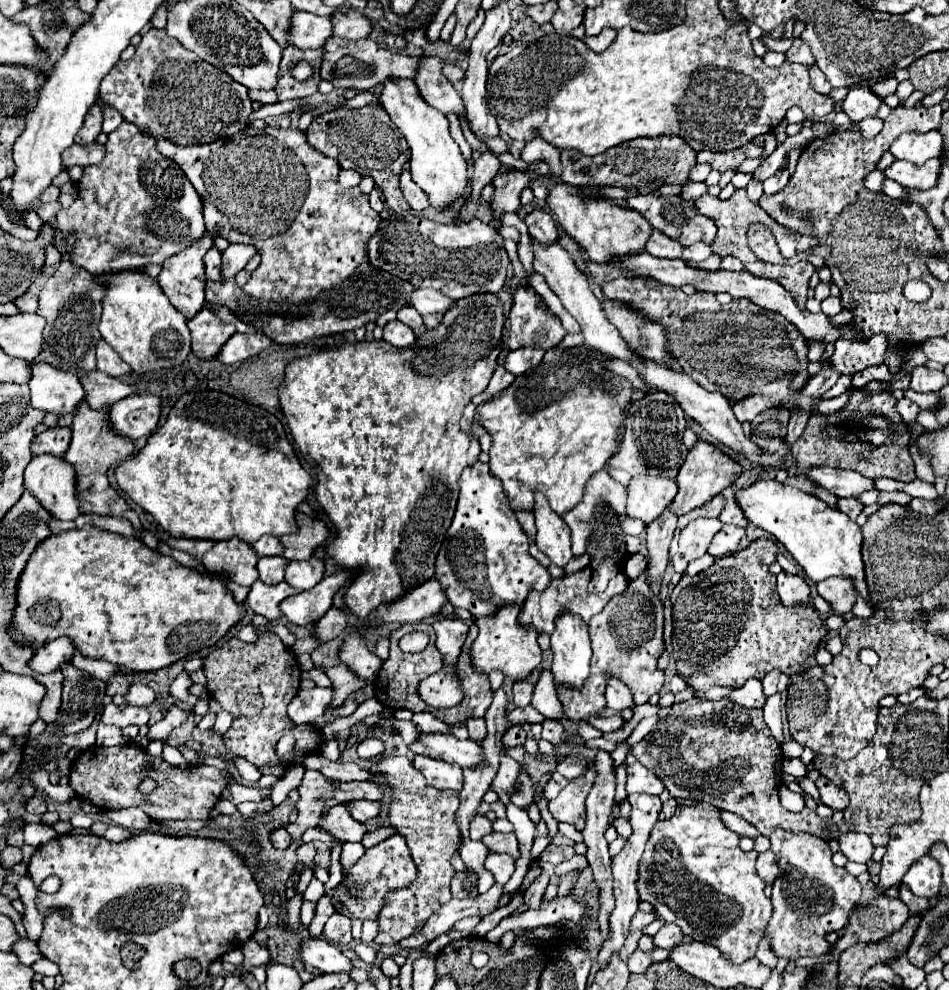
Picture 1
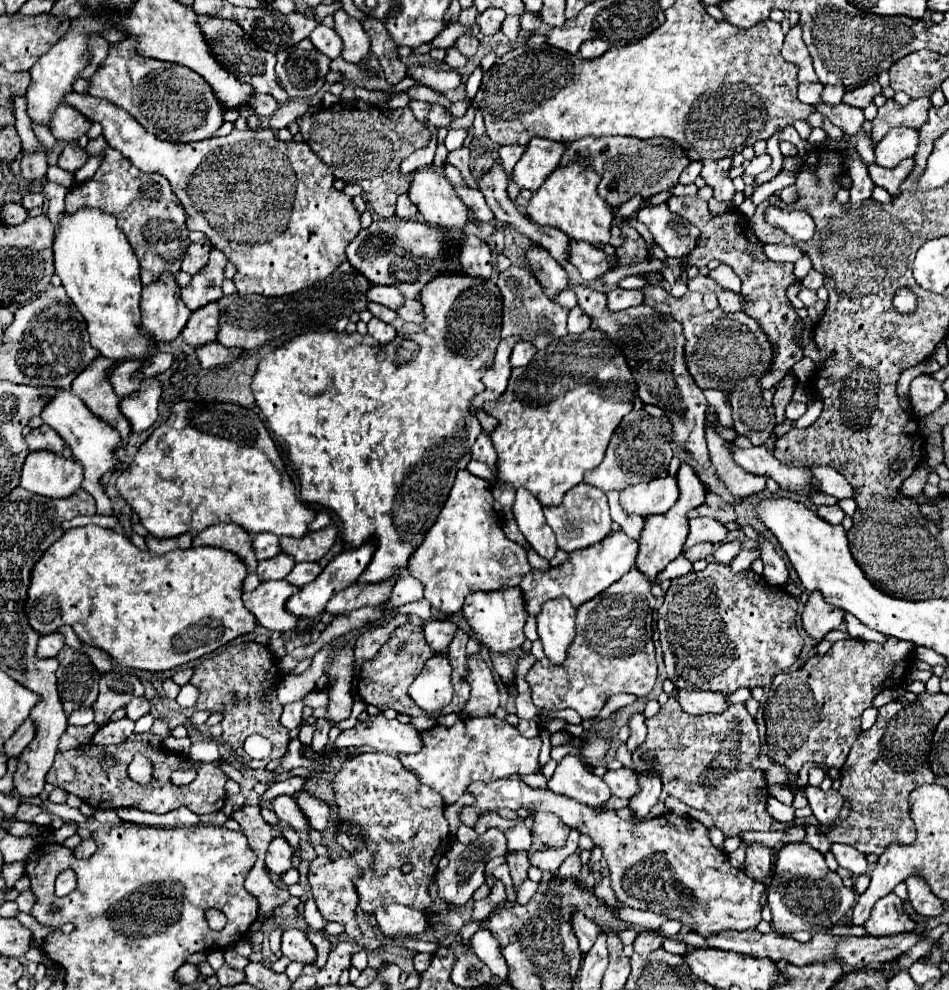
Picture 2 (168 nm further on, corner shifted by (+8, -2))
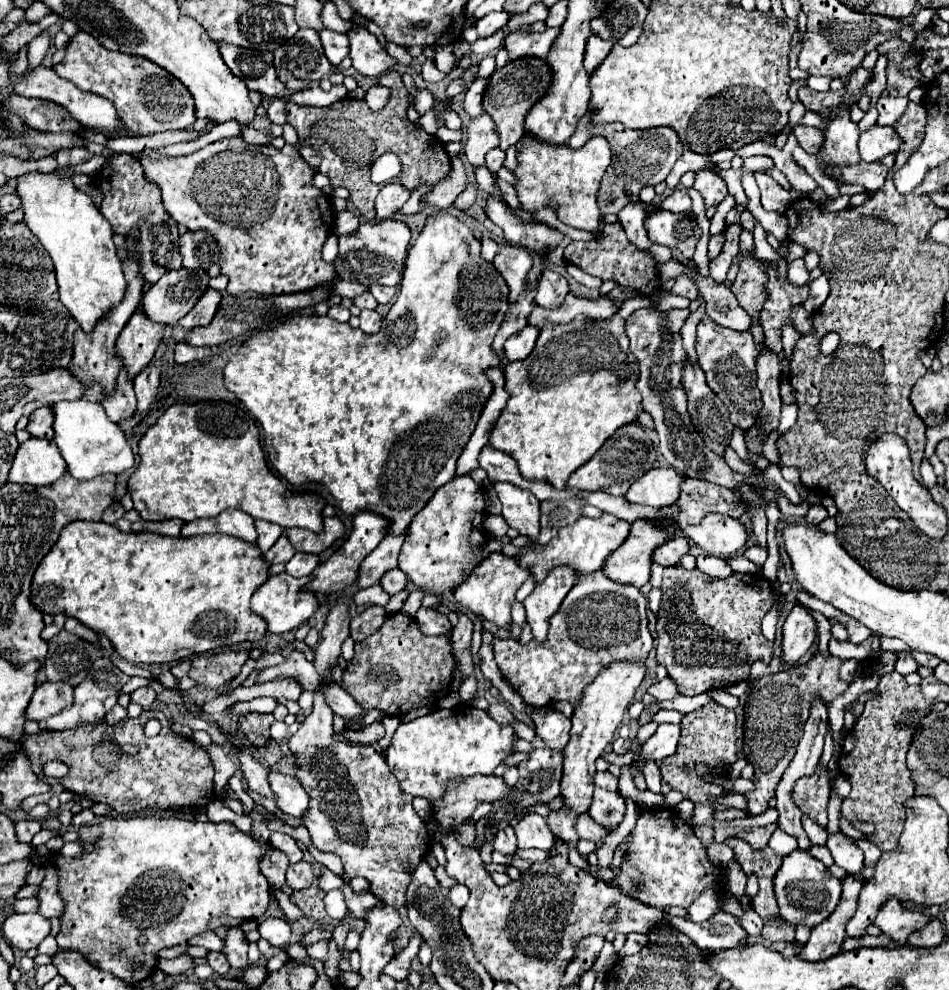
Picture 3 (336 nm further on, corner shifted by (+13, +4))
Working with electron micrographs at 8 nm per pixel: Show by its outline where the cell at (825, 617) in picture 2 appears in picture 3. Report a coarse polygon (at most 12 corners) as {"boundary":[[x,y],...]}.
{"boundary":[[794,606],[782,626],[780,662],[794,666],[810,650],[816,622]]}

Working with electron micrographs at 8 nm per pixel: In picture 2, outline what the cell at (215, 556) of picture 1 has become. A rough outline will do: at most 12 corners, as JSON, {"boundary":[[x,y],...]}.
{"boundary":[[237,524],[211,526],[193,546],[213,546],[237,554],[247,574],[257,568],[251,536]]}

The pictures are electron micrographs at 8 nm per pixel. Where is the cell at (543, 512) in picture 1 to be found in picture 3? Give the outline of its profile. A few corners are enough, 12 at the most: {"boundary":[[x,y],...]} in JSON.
{"boundary":[[494,482],[502,516],[522,536],[538,536],[538,498]]}

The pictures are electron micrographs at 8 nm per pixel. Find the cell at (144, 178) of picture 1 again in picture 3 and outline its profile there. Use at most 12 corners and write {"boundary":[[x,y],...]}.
{"boundary":[[128,154],[98,174],[116,234],[140,226],[142,274],[180,270],[176,222]]}

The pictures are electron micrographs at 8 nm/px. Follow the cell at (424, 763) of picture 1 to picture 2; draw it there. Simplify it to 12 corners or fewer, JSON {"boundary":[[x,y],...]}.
{"boundary":[[505,720],[423,732],[401,764],[447,804],[473,780],[539,772],[541,738]]}

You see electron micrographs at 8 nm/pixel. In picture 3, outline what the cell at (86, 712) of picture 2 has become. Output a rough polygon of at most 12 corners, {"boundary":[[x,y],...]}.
{"boundary":[[38,684],[26,710],[28,720],[44,720],[72,704],[72,686]]}

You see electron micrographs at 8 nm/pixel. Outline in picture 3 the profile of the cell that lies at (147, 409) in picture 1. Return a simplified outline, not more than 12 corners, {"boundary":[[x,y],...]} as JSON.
{"boundary":[[146,366],[134,378],[138,412],[154,402],[160,384],[160,370]]}

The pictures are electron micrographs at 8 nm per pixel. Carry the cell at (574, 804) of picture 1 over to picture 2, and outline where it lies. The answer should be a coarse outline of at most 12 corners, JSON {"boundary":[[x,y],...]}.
{"boundary":[[537,812],[531,850],[565,846],[571,828]]}

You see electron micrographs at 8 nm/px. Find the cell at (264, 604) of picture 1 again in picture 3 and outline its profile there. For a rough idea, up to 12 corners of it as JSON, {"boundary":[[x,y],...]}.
{"boundary":[[270,576],[252,596],[252,610],[272,634],[304,624],[318,598],[312,576]]}

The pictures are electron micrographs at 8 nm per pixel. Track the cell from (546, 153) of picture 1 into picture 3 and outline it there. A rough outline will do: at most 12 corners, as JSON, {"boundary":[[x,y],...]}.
{"boundary":[[494,148],[486,154],[486,166],[492,174],[504,164],[504,150]]}

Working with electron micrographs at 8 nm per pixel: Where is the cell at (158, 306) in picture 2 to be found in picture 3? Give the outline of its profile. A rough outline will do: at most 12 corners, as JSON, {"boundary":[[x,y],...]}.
{"boundary":[[134,312],[116,342],[130,380],[154,358],[164,324]]}

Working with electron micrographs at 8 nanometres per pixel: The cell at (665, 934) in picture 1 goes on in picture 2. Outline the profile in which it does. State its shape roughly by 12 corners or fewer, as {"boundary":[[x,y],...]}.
{"boundary":[[647,930],[633,942],[637,954],[661,948],[663,934]]}

